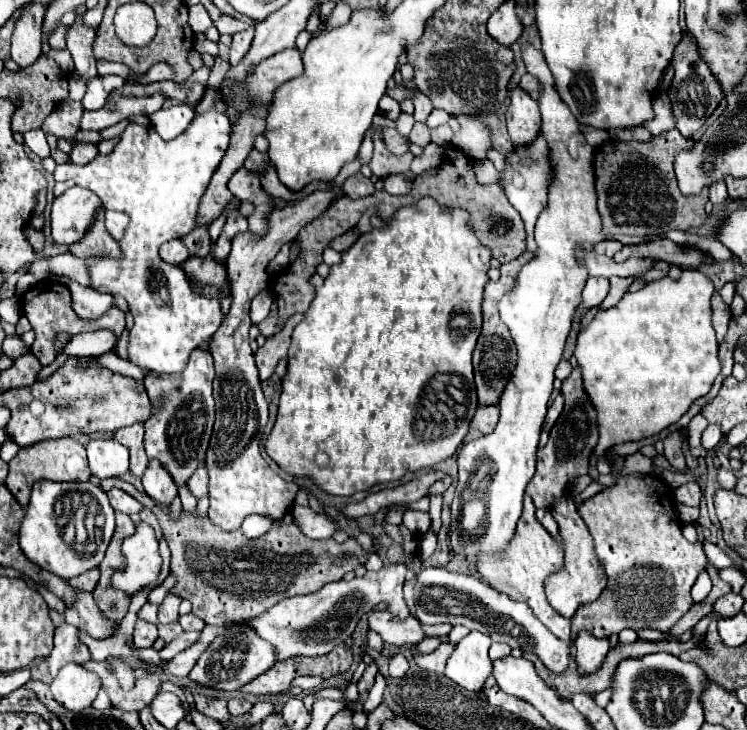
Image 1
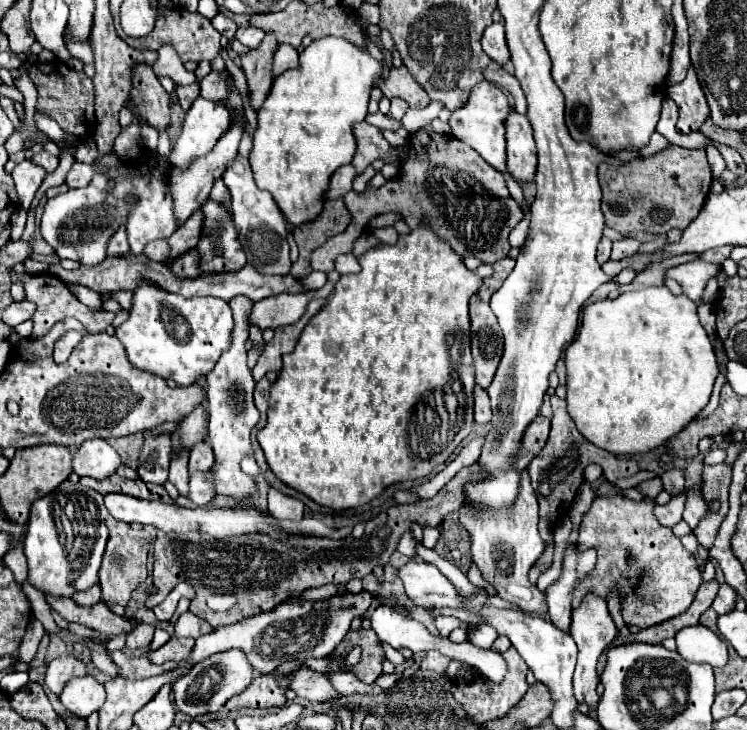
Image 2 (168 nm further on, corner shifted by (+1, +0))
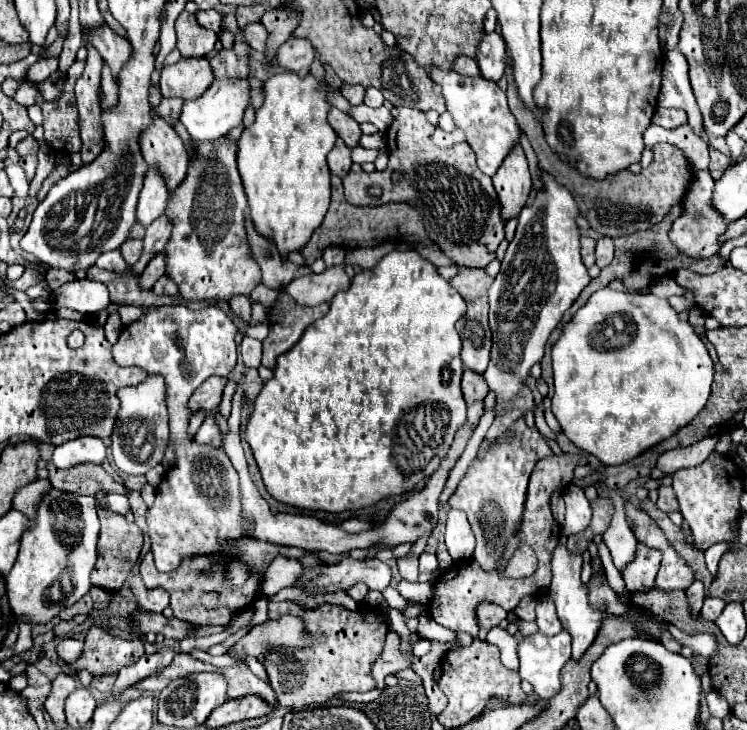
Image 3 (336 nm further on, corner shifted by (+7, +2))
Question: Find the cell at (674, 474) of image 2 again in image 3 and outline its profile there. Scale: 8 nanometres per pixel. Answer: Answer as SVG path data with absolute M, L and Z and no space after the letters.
M660 486L658 488L658 508L664 512L676 512L678 510L678 502L676 502L676 494L672 490L672 486Z

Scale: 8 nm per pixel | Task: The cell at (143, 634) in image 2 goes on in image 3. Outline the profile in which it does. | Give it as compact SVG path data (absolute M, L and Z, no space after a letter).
M92 628L84 640L82 656L70 664L74 672L88 668L94 676L98 674L116 674L126 664L144 654L144 644L138 638L116 638L100 628Z

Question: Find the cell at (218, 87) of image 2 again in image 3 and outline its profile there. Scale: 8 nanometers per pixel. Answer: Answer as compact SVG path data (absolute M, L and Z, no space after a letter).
M236 34L232 50L220 50L214 58L210 58L214 78L248 78L248 50L248 44L244 44L244 40L240 40L240 34Z

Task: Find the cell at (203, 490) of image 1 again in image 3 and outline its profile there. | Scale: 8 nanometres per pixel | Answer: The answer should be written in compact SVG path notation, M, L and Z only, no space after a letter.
M208 416L204 422L202 422L202 426L200 426L200 430L198 430L198 434L196 434L196 438L194 438L198 444L202 444L202 446L220 446L222 444L222 440L220 440L220 430L218 430L218 426L214 424L214 418L212 416Z

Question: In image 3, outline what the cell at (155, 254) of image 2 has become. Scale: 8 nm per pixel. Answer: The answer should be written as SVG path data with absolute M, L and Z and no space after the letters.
M126 240L120 246L120 252L122 252L124 260L128 262L128 266L132 266L132 264L136 264L140 260L142 250L144 250L144 242L142 240Z

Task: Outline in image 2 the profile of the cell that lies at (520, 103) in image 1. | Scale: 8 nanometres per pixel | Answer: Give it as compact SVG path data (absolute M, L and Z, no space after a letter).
M518 112L510 114L510 118L506 120L506 148L506 172L520 184L532 184L536 170L536 146L528 116L522 116Z

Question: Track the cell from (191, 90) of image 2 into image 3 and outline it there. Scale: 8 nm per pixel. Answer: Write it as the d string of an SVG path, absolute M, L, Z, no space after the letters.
M162 98L162 102L160 102L156 114L162 116L164 120L168 120L168 122L172 124L172 120L178 120L178 118L180 118L182 104L184 104L182 98Z

